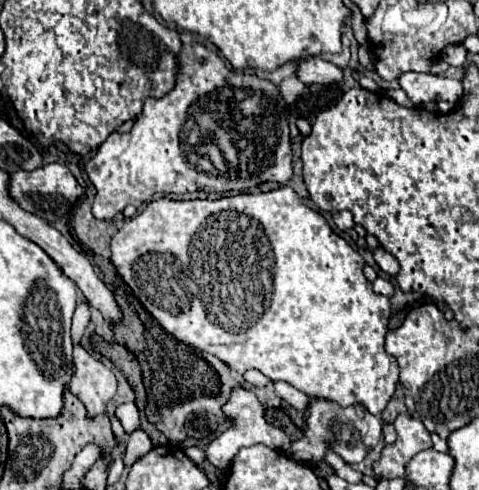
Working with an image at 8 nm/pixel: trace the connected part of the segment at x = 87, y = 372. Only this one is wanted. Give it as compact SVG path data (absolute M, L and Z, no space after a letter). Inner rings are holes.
M82 346L74 348L74 370L68 384L70 392L86 406L88 418L106 410L106 400L116 394L116 376Z

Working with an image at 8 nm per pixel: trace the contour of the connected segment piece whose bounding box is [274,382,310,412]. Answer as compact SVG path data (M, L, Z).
M276 382L274 388L276 388L276 394L278 394L282 400L286 400L290 406L294 406L296 410L302 410L302 412L308 410L308 400L310 400L310 398L308 398L304 392L296 390L294 386L290 386L290 384L286 384L286 382Z

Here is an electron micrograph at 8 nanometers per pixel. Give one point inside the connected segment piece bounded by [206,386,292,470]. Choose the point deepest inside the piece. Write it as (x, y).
(248, 427)

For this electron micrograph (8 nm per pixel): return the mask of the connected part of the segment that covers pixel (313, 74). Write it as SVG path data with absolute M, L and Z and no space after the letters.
M306 58L298 62L296 76L302 84L330 84L342 80L342 70L322 58Z

